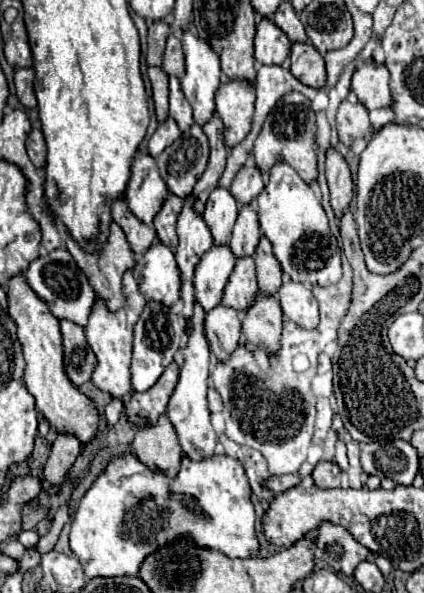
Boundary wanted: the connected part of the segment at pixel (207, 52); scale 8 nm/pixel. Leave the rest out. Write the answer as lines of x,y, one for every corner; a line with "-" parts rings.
187,27
185,31
181,31
181,43
183,43
183,51
185,51
185,75
181,79
181,89
189,101
189,105
193,107
193,117
199,125
205,125
213,111
215,111
215,91
221,83
221,65
217,59
217,53
213,51
213,47
209,47
209,43
205,43
205,39
201,39
193,27

